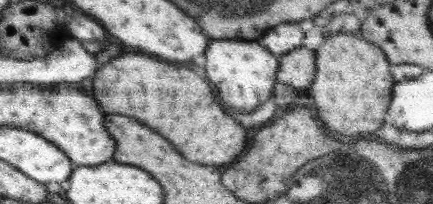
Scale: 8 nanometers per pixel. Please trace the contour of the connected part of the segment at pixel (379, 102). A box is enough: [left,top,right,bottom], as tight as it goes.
[311,32,396,139]

